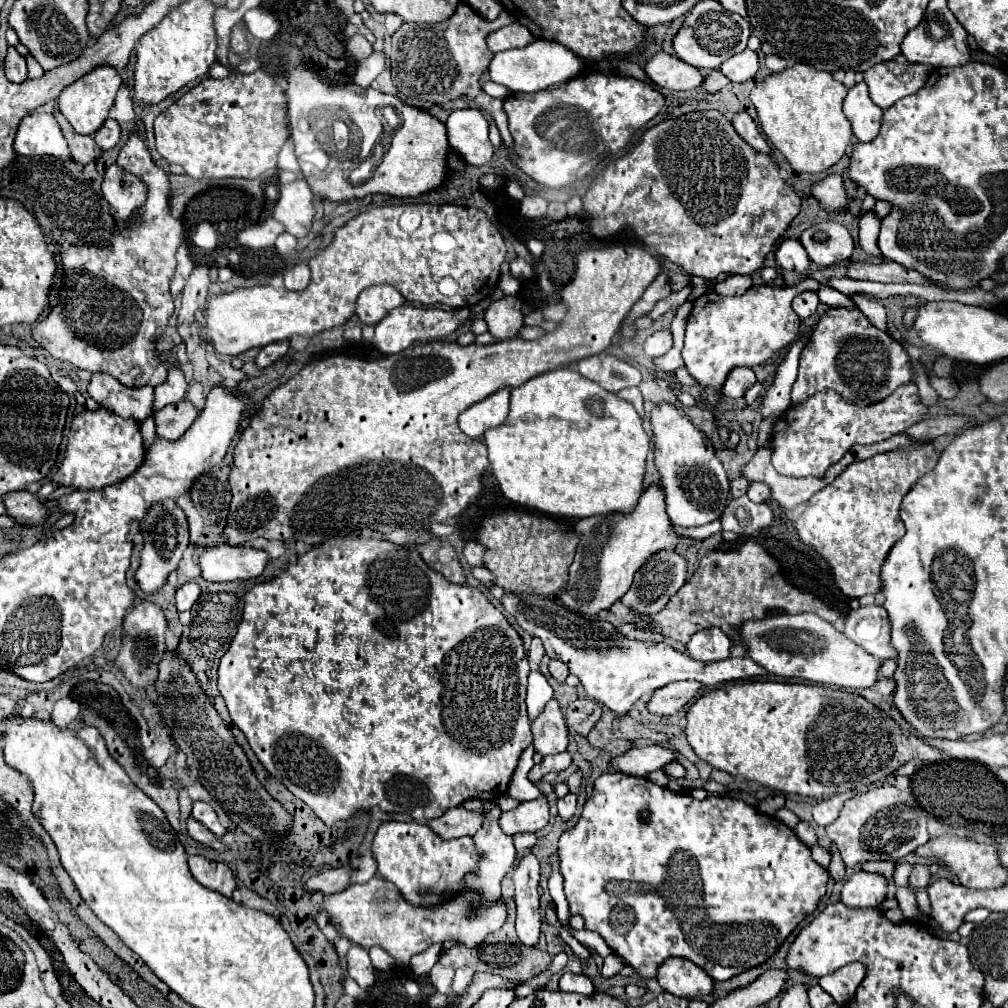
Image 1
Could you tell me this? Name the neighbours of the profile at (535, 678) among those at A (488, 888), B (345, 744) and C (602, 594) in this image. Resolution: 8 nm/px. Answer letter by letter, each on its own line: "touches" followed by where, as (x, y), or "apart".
A: apart
B: touches (526, 695)
C: apart

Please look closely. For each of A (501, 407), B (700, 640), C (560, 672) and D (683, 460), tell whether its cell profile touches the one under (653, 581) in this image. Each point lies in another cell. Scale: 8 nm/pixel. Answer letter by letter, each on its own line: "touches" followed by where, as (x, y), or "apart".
A: apart
B: apart
C: apart
D: apart

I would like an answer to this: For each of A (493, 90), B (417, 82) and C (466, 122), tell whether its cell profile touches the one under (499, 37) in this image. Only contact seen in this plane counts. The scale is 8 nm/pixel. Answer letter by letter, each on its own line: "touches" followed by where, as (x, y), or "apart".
A: apart
B: touches (490, 33)
C: apart

